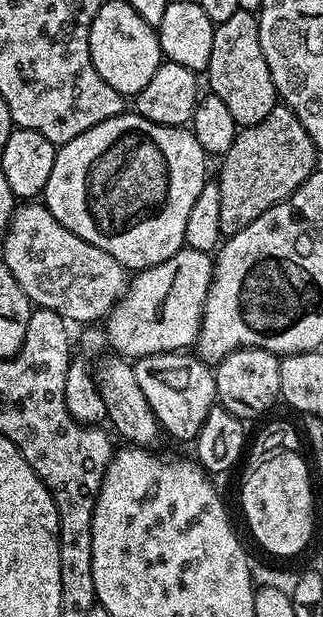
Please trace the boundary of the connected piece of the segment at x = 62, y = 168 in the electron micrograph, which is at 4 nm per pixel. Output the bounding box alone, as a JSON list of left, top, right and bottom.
[42,114,206,268]

